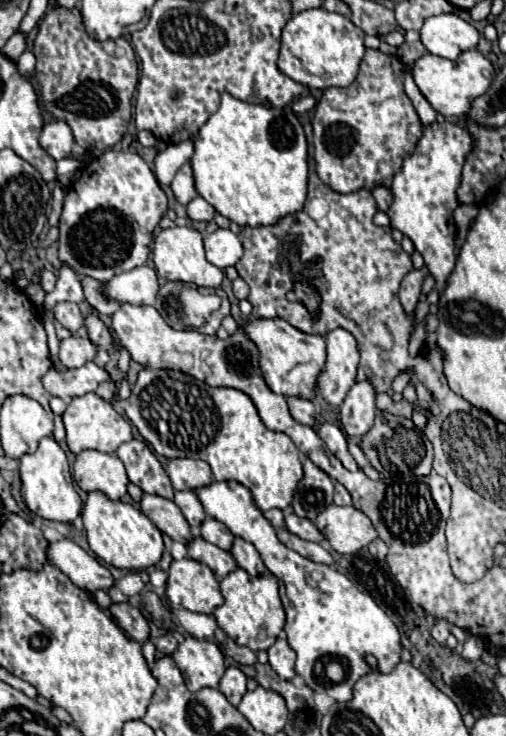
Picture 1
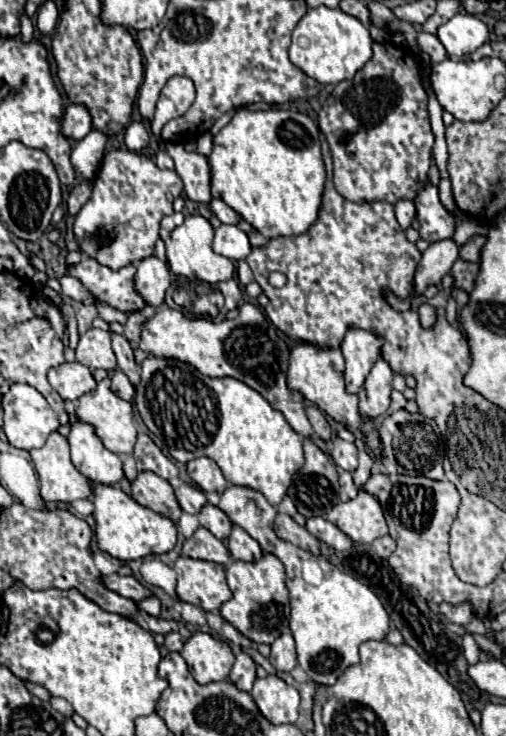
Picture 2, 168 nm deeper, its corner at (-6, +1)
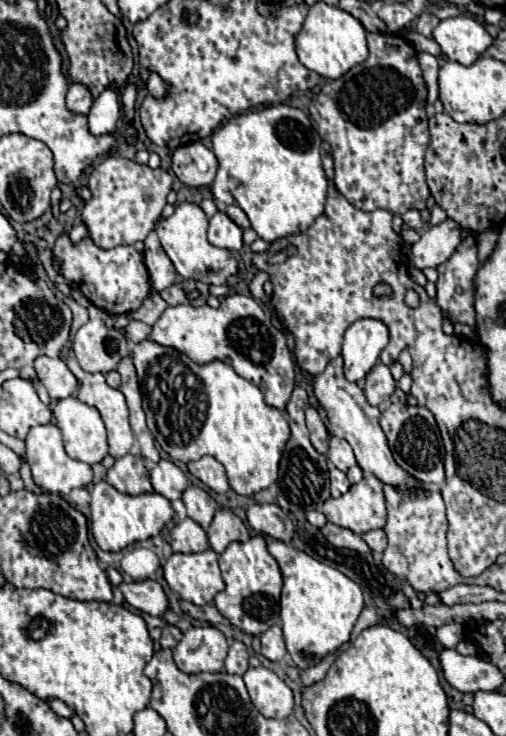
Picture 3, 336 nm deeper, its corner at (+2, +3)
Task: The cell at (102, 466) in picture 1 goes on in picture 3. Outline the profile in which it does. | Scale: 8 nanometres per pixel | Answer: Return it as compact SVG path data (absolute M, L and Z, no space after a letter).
M78 397L60 399L54 407L56 425L62 429L64 449L72 459L96 465L108 453L104 421L96 407L82 403Z

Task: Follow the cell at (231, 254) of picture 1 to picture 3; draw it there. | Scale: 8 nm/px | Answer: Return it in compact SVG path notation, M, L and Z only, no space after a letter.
M216 211L216 215L210 219L208 241L216 247L240 251L242 249L242 229L224 211Z

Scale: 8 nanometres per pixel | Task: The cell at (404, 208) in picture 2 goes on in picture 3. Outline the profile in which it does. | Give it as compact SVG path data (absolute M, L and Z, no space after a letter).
M410 209L410 211L406 211L404 215L402 215L402 221L410 227L410 229L414 229L414 231L422 231L424 229L424 221L422 221L422 217L420 217L420 213L416 211L416 209Z

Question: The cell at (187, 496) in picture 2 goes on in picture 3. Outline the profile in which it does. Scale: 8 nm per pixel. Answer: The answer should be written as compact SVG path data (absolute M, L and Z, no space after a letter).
M160 459L152 469L150 469L150 483L154 491L162 493L166 499L174 501L182 497L182 491L188 487L186 475L168 459Z

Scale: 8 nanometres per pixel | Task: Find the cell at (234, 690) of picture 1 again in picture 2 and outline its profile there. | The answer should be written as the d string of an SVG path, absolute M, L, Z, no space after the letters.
M240 653L240 655L236 657L236 663L234 663L234 667L232 667L228 679L230 679L238 689L250 691L254 679L256 679L256 665L254 665L254 661L252 661L246 653Z

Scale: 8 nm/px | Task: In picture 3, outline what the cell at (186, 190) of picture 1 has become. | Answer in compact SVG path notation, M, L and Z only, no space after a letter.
M200 141L188 143L174 151L172 169L182 183L190 187L202 187L214 181L214 175L218 171L218 159L214 159L214 153L206 149Z

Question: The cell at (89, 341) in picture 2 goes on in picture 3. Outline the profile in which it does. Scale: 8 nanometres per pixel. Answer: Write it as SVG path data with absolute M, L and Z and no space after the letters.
M90 305L90 319L78 329L72 341L78 365L86 373L110 373L118 369L124 357L130 357L130 339L126 333L106 327L106 311Z

